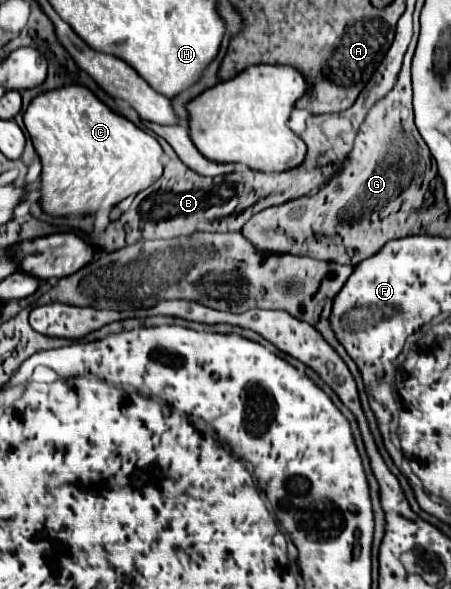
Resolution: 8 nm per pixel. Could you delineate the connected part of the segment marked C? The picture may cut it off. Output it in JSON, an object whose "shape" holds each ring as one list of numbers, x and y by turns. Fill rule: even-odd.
{"shape":[[66,85,38,95,24,113,24,125,42,163,40,205,52,217,112,209,162,175,162,147,158,141,110,111,86,87]]}

